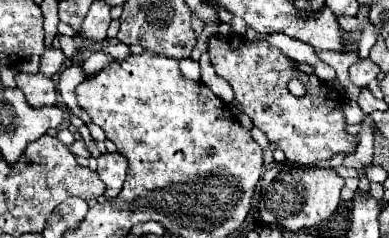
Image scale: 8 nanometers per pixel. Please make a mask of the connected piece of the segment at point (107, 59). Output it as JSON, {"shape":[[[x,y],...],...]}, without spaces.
{"shape":[[[94,52],[94,54],[90,54],[90,56],[84,60],[82,68],[86,70],[86,76],[94,76],[94,74],[100,72],[102,68],[106,68],[112,60],[114,60],[114,58],[112,58],[110,54],[106,54],[106,52]]]}

